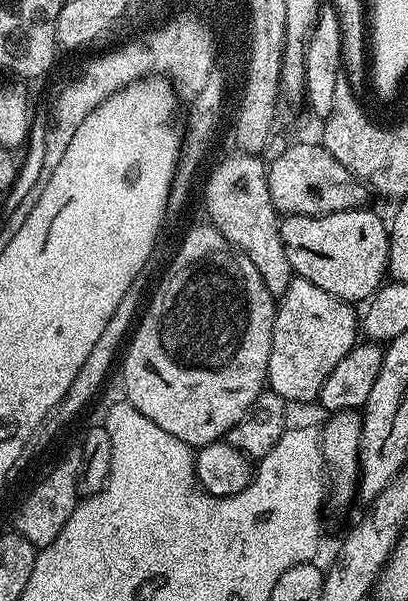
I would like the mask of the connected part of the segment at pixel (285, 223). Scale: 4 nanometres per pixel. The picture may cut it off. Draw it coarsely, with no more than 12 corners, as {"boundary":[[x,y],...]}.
{"boundary":[[369,207],[281,221],[294,274],[368,302],[389,267]]}

